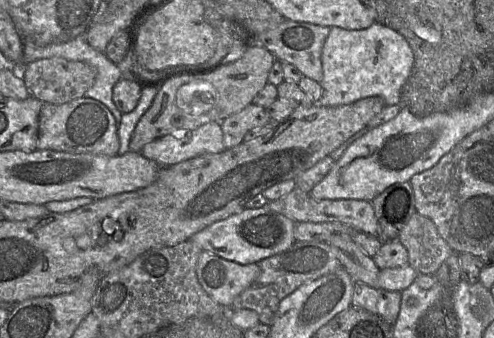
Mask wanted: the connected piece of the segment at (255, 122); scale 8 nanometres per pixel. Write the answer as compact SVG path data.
M249 104L243 110L221 121L225 149L233 148L244 141L246 133L272 123L265 108Z

